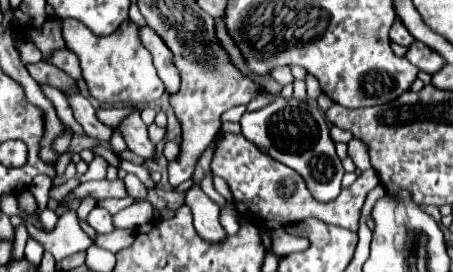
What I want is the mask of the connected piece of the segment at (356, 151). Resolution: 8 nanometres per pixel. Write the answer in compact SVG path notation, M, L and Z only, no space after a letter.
M351 140L349 144L349 156L351 156L351 160L355 162L355 166L357 166L357 170L367 170L371 164L369 164L369 152L367 152L367 146L363 144L363 142L359 142L359 140Z

